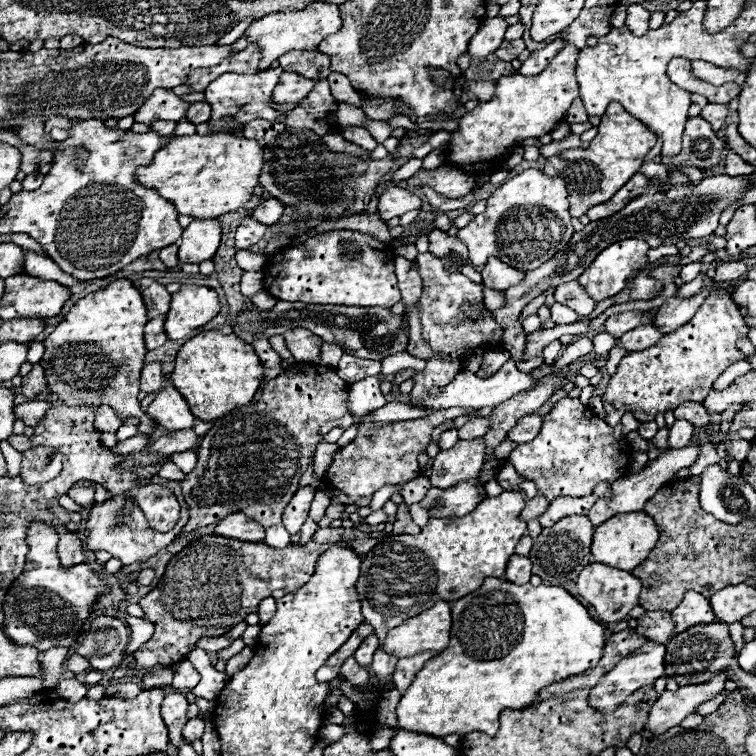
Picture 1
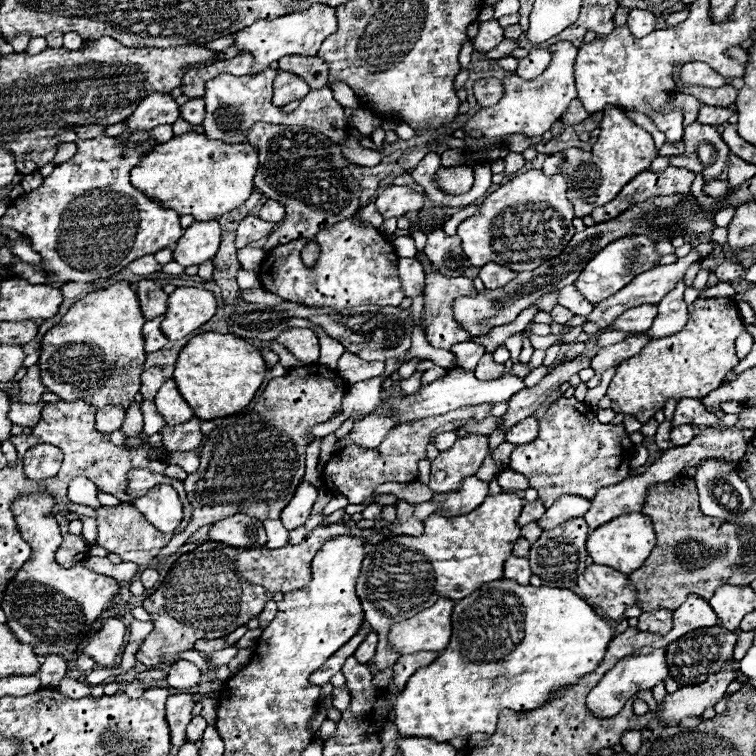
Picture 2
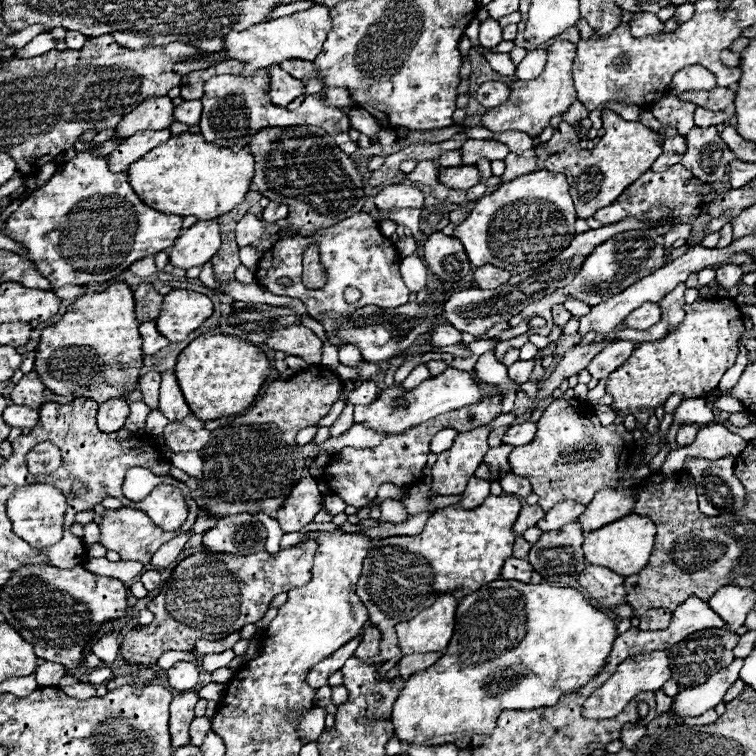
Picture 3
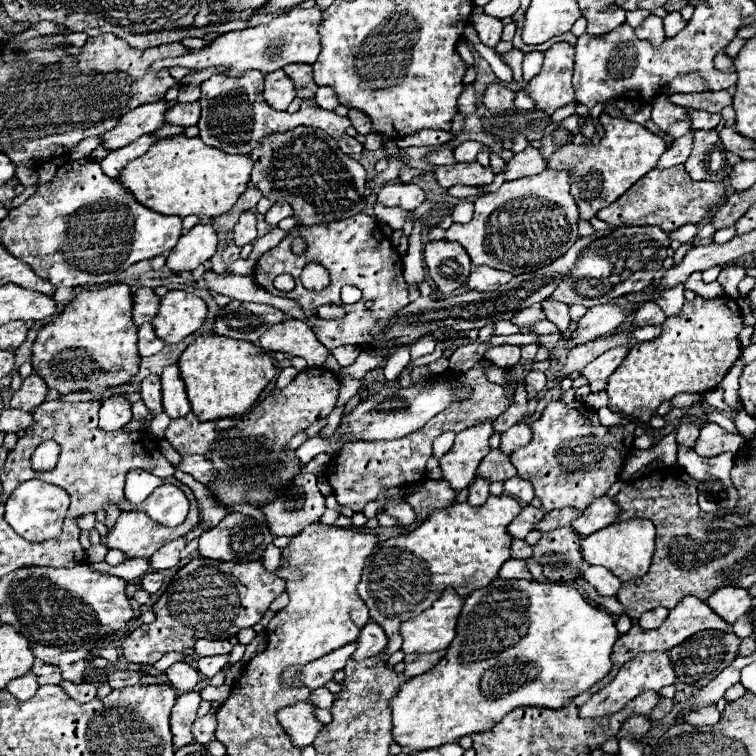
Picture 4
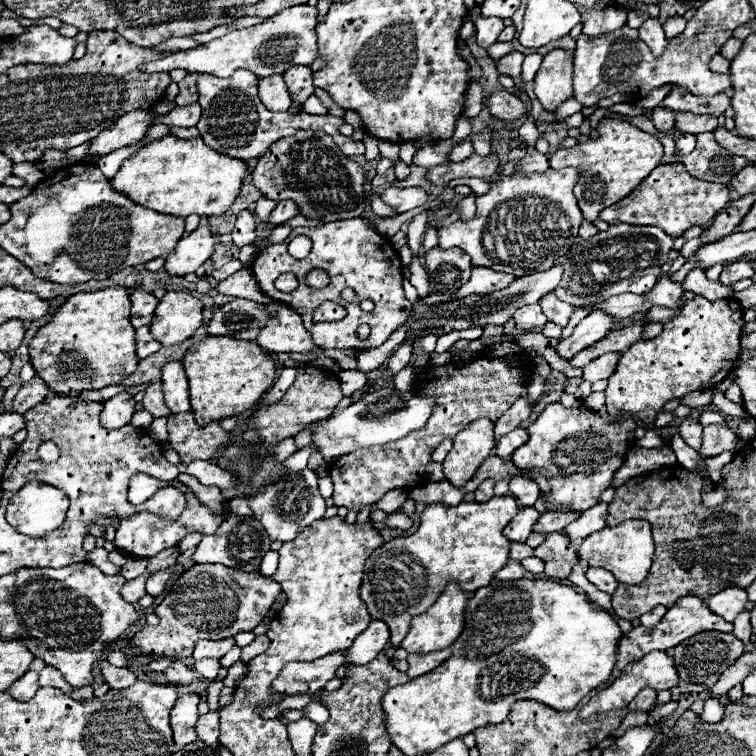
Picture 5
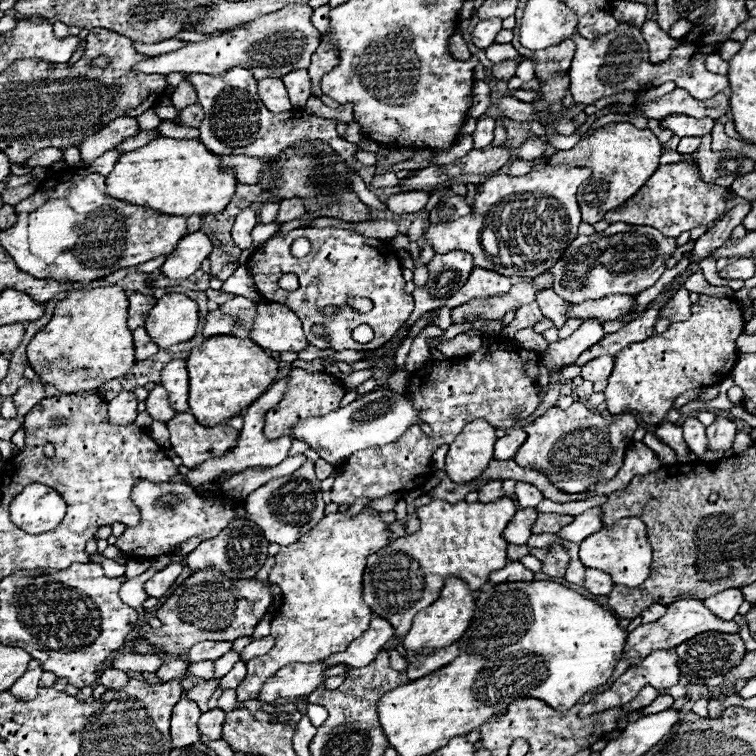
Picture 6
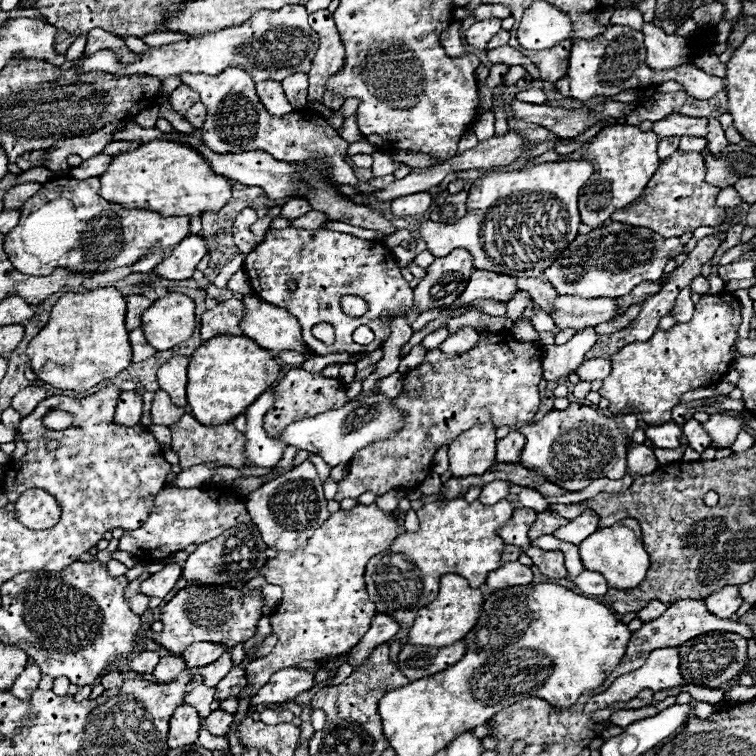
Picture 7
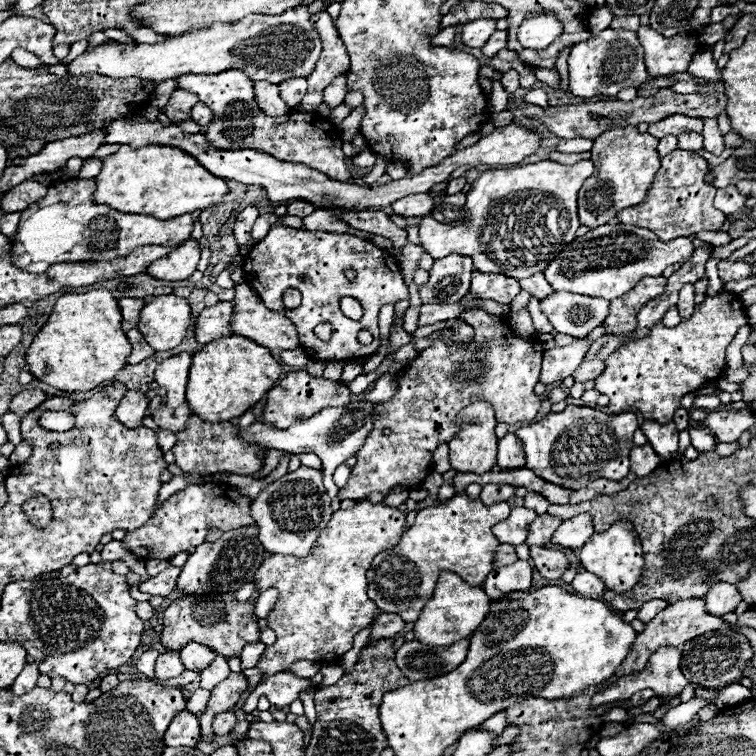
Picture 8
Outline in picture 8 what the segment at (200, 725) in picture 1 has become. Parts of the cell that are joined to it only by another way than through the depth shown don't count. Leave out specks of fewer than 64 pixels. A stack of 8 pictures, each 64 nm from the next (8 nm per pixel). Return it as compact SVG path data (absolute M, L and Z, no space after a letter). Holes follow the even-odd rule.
M220 712L214 716L214 722L212 722L212 728L214 728L214 734L216 736L224 736L228 734L232 728L236 726L236 716L234 712Z

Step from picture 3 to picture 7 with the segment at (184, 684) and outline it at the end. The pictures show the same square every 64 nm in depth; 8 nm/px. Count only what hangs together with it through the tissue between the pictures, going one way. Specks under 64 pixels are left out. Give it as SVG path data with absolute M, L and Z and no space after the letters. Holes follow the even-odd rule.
M164 656L164 658L160 658L160 662L158 662L158 666L156 666L156 670L152 674L154 674L154 678L158 678L162 682L170 682L184 668L186 668L186 664L184 664L184 660L180 656Z

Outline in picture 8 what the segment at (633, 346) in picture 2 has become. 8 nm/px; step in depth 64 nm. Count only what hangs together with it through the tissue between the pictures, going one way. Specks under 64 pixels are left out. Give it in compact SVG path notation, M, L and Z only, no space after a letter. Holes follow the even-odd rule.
M590 360L590 362L582 362L580 368L572 374L576 382L586 382L586 380L596 380L602 372L604 372L604 362L602 360Z

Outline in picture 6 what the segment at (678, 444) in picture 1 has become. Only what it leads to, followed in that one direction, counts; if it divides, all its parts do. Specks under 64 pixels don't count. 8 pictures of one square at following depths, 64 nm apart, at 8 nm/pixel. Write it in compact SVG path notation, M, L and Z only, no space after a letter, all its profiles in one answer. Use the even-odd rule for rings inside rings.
M686 418L684 424L684 440L688 444L688 448L694 454L704 454L706 452L706 440L704 440L704 426L698 418Z

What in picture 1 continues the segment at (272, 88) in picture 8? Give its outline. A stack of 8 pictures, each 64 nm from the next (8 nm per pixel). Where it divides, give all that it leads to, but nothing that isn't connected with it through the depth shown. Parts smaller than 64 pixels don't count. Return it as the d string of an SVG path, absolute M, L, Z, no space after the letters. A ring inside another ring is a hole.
M288 72L280 76L280 84L274 88L272 98L276 104L298 104L308 96L308 92L312 92L312 88L314 80L304 80L304 76L292 76Z

